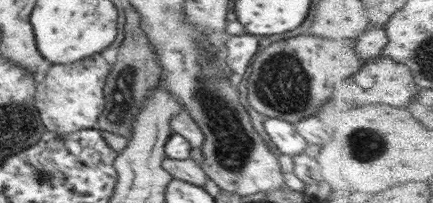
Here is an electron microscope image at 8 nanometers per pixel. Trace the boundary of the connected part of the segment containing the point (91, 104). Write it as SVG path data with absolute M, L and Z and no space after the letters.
M102 53L91 55L89 58L81 59L72 64L52 64L40 83L35 85L34 107L38 109L40 121L45 125L47 131L57 135L68 135L82 129L92 129L94 123L98 123L99 115L106 106L104 95L106 78L110 74L112 66L108 64Z

